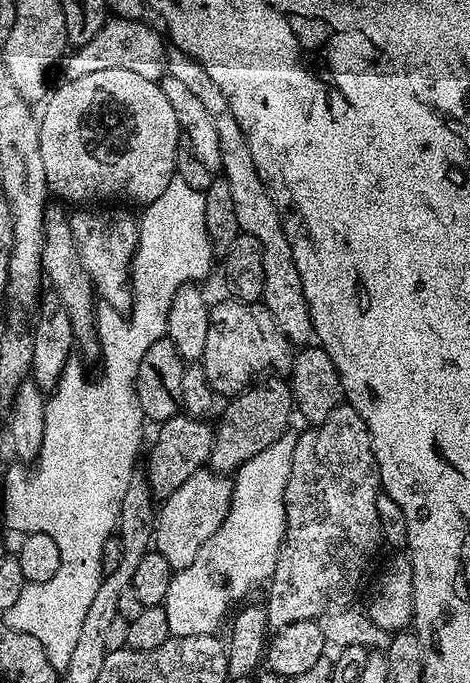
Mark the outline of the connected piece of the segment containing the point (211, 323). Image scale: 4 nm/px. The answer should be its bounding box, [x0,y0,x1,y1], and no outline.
[202,299,294,398]

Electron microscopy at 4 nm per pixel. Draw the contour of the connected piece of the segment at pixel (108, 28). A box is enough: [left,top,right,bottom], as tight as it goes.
[68,18,169,81]

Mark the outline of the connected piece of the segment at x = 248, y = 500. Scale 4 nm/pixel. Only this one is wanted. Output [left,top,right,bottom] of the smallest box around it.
[162,435,295,635]

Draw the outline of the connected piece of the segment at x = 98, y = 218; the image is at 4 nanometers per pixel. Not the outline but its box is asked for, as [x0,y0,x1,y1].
[70,206,140,314]

